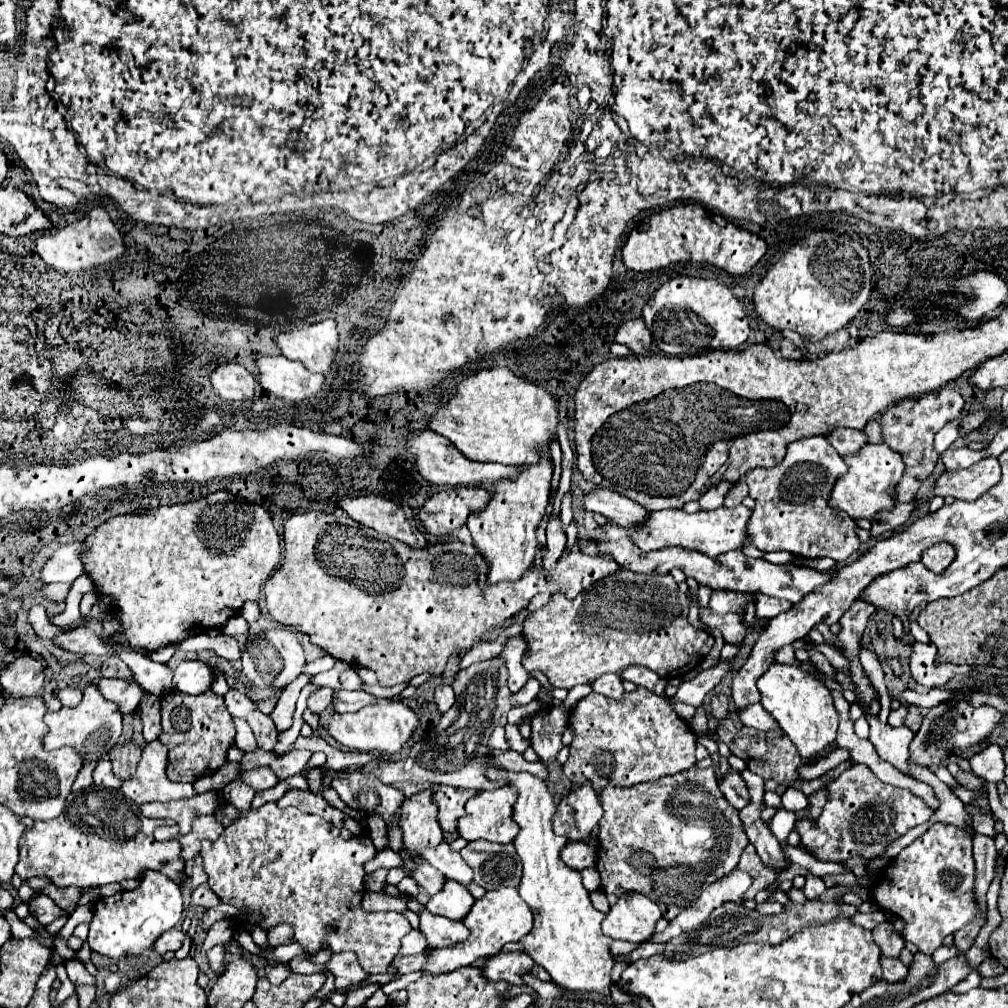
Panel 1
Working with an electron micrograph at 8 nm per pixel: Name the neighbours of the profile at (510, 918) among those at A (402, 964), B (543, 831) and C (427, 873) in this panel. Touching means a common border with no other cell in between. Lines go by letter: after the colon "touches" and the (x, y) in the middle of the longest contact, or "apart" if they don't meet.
A: touches (425, 960)
B: touches (529, 910)
C: apart

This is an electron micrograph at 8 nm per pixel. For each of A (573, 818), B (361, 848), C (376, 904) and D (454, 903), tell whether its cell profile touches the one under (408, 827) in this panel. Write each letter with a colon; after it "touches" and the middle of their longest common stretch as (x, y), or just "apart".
A: apart
B: apart
C: apart
D: apart

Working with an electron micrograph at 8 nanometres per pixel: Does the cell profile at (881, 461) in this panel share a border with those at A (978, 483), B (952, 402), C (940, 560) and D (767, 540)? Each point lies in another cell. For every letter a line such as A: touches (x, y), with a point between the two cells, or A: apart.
A: apart
B: touches (904, 467)
C: apart
D: touches (832, 492)

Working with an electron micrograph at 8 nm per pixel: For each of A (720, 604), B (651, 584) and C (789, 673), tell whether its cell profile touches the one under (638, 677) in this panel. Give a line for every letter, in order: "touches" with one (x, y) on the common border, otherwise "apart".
A: apart
B: touches (645, 667)
C: apart

